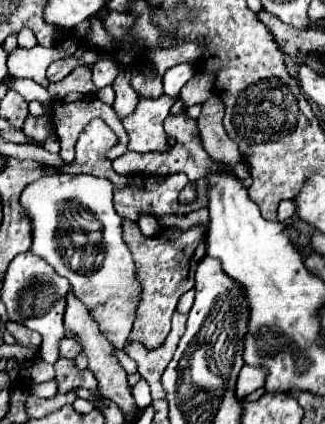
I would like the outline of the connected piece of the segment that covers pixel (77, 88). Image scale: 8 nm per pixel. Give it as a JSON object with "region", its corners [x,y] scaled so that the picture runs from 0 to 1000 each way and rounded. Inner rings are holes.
{"region":[[[258,156],[237,158],[215,177],[203,177],[191,191],[148,200],[148,219],[166,233],[191,233],[203,219],[222,217],[243,217],[249,222],[295,217],[274,160]]]}

